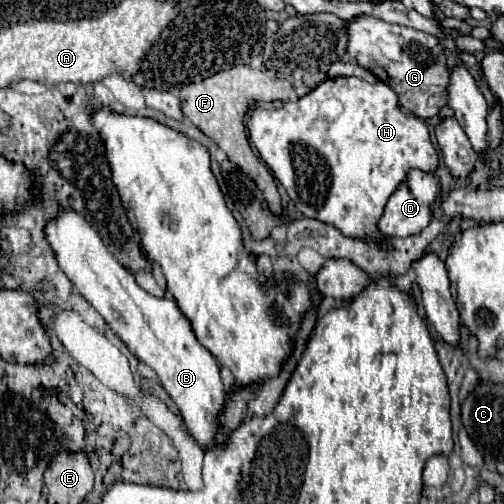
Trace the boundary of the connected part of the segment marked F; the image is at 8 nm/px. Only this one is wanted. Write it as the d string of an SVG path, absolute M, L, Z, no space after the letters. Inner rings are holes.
M233 66L227 70L221 70L201 82L191 82L187 86L181 88L181 110L183 114L205 134L209 136L221 150L225 150L227 158L239 166L245 174L249 174L249 178L255 180L257 188L263 190L263 196L271 208L273 214L281 214L281 198L277 192L277 184L273 174L269 172L269 168L257 160L257 156L253 154L249 140L247 140L247 132L243 126L243 116L247 112L247 108L253 102L273 102L273 100L297 100L295 96L295 88L283 80L283 78L271 78L261 70L255 70L251 66Z

